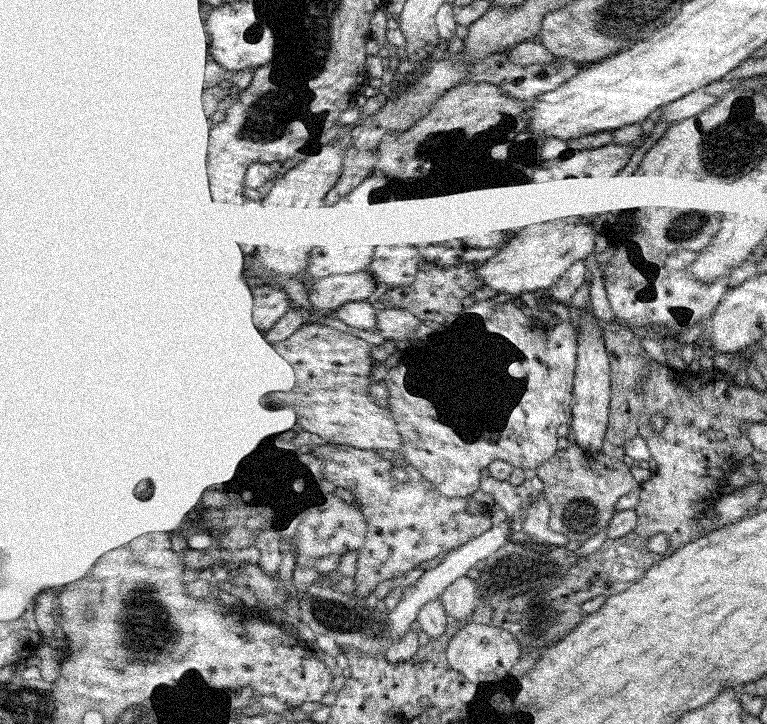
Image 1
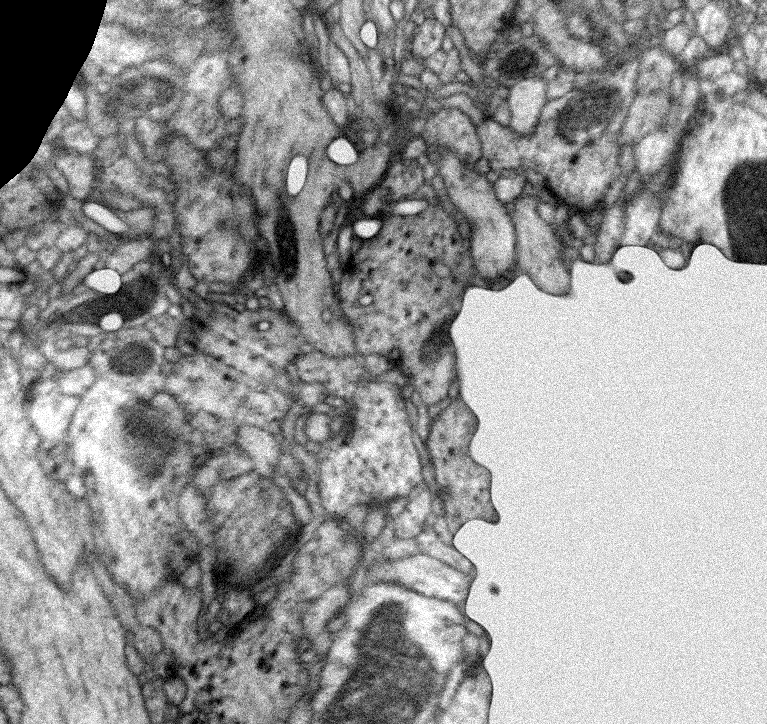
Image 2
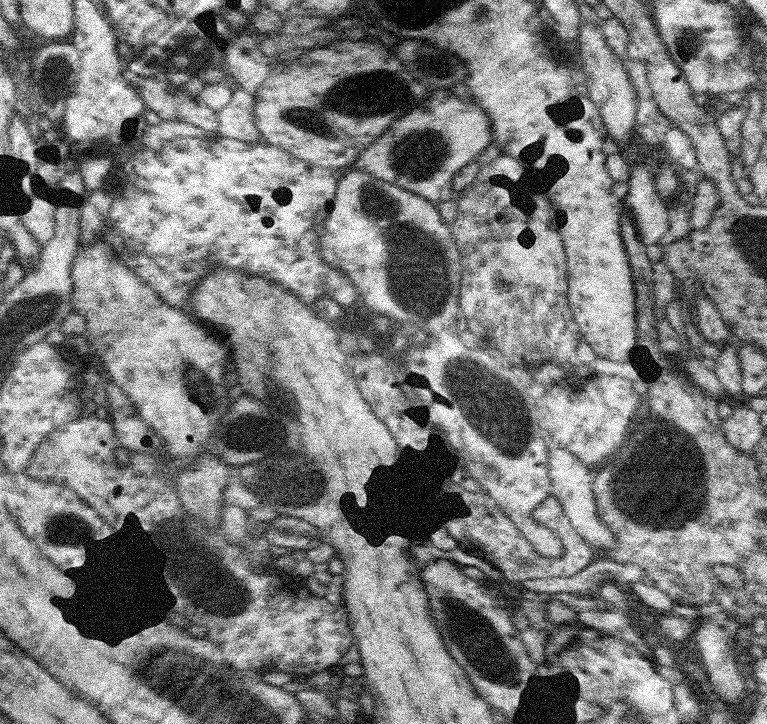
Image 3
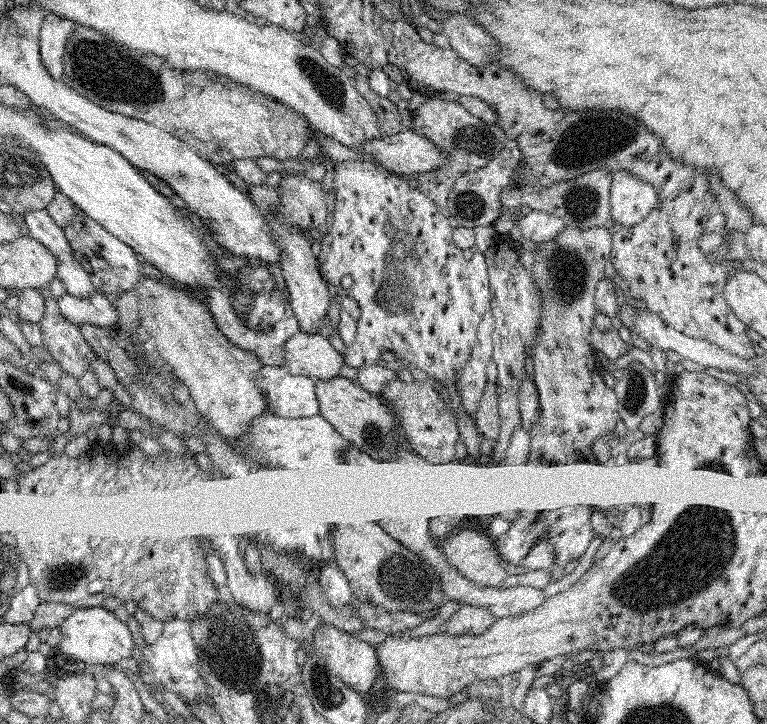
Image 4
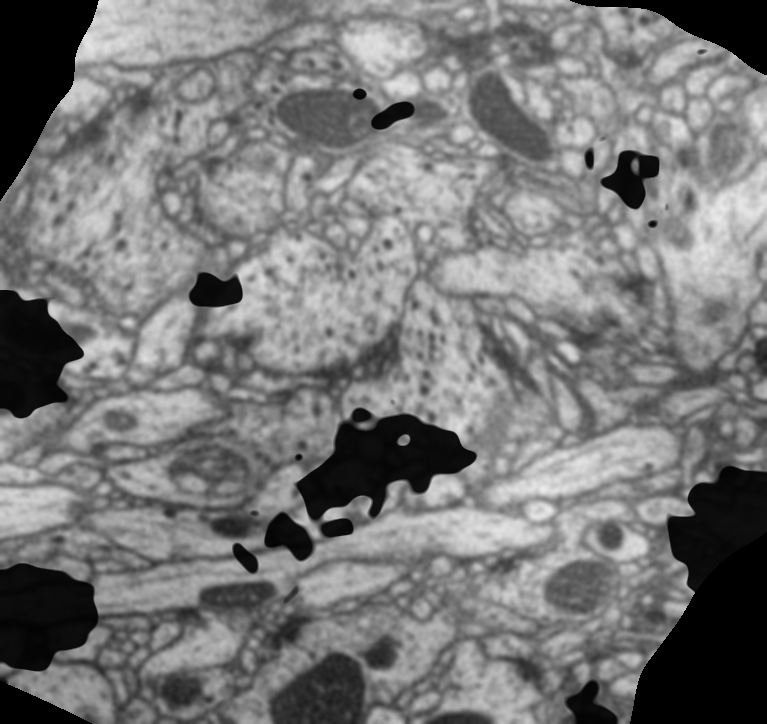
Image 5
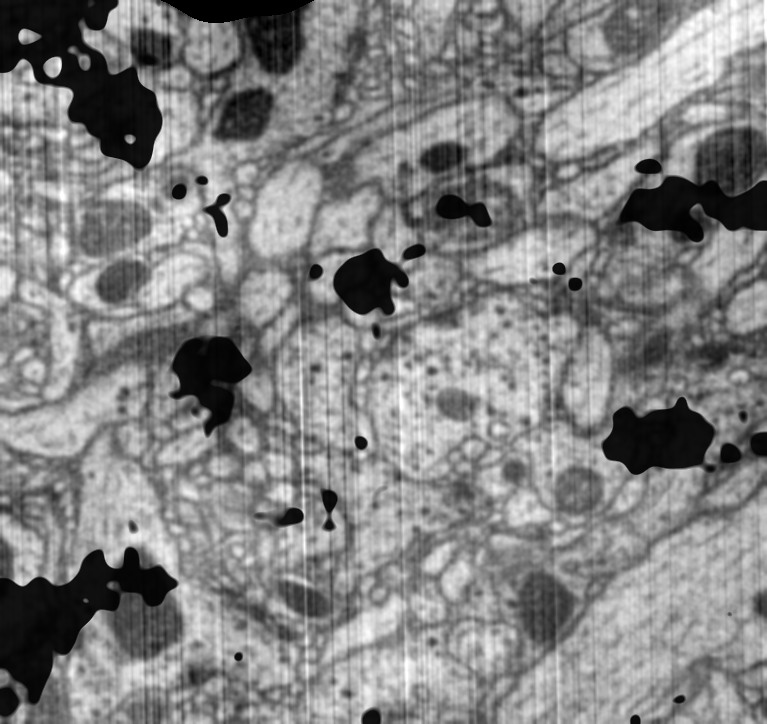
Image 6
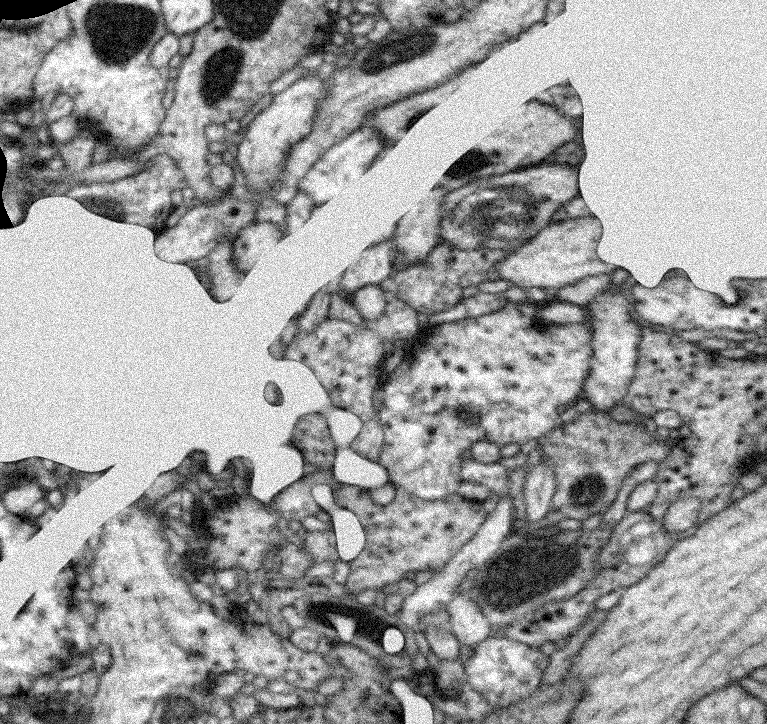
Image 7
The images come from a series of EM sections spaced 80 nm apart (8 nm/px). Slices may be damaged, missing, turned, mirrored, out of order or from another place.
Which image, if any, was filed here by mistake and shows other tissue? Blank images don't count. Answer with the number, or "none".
3

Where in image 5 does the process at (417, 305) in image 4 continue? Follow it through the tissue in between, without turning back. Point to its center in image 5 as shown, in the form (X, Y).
(305, 301)

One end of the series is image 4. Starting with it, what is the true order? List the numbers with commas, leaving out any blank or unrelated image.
4, 6, 1, 7, 5, 2

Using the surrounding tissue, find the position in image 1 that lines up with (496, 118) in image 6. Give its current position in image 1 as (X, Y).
(476, 108)

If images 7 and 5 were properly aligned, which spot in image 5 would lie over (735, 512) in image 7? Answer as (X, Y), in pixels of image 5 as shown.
(165, 59)

